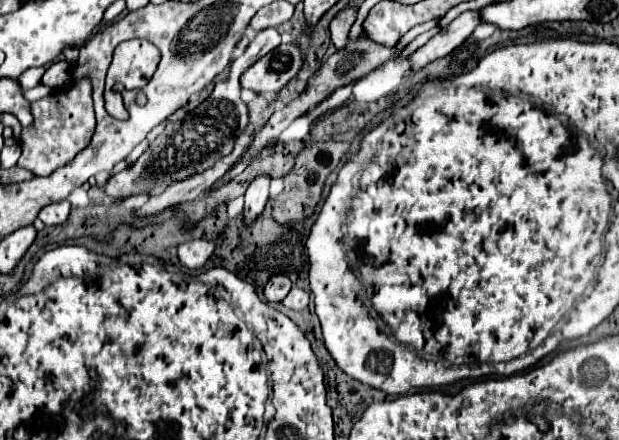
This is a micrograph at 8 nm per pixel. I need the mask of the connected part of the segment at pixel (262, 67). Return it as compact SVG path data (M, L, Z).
M297 42L279 44L241 76L241 86L265 96L275 96L291 78L297 76L303 62L303 52Z

